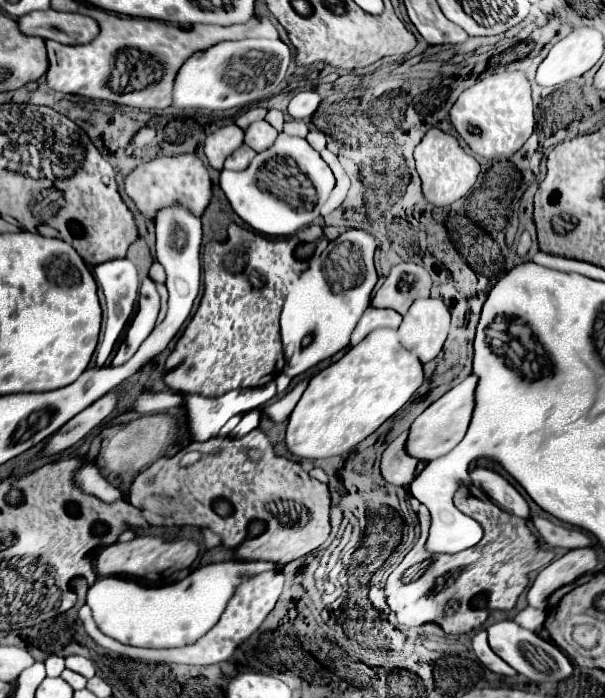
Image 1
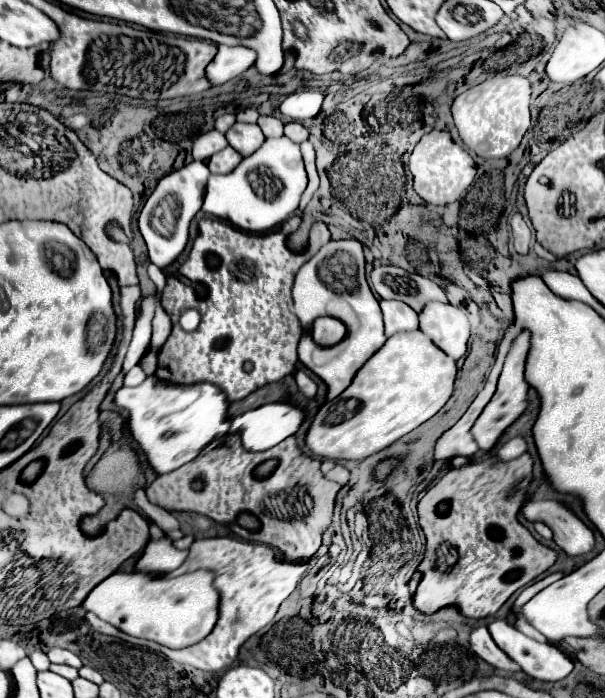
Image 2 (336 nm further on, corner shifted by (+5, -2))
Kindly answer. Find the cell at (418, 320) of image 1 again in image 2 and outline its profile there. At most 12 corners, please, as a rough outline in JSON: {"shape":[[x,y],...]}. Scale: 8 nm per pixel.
{"shape":[[428,302],[420,330],[454,360],[470,326],[452,304]]}

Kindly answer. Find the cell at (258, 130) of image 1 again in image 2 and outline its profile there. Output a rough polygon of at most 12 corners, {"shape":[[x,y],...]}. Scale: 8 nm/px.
{"shape":[[236,122],[226,140],[242,156],[264,142],[258,124]]}

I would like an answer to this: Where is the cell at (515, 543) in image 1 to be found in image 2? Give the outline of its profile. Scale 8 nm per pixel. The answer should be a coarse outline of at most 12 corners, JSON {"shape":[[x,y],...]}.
{"shape":[[532,454],[418,504],[420,612],[492,616],[556,562],[518,522]]}

